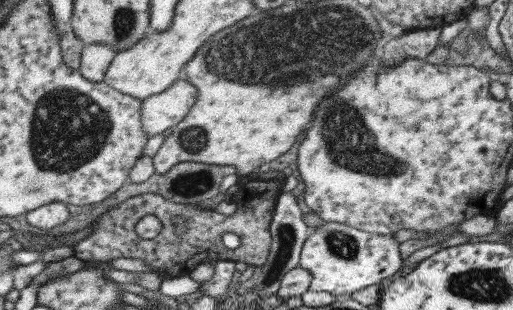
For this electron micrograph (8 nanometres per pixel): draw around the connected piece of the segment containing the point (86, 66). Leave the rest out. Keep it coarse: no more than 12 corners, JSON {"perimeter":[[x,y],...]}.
{"perimeter":[[102,43],[81,50],[78,72],[101,82],[117,53]]}

